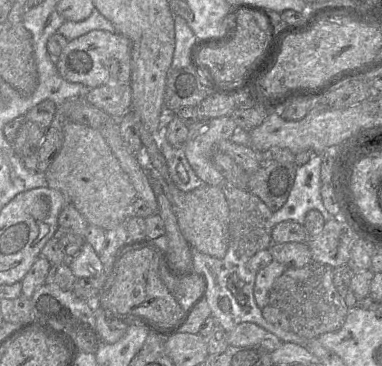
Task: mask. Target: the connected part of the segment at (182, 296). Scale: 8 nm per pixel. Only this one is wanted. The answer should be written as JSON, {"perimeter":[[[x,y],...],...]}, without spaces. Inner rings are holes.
{"perimeter":[[[162,264],[159,265],[159,275],[184,311],[200,297],[206,282],[201,275],[194,271],[183,278],[175,278],[167,273]]]}

